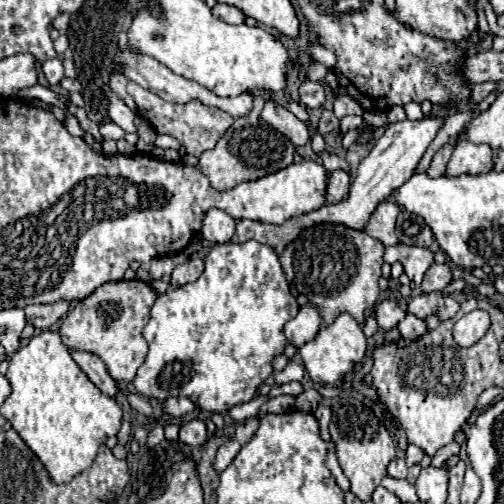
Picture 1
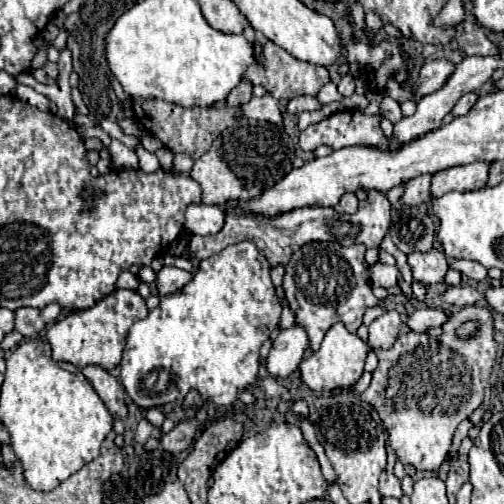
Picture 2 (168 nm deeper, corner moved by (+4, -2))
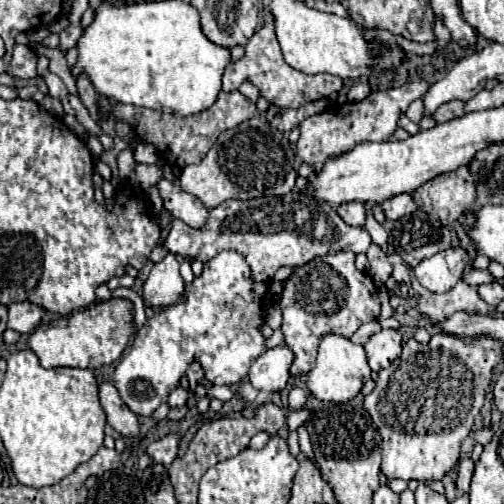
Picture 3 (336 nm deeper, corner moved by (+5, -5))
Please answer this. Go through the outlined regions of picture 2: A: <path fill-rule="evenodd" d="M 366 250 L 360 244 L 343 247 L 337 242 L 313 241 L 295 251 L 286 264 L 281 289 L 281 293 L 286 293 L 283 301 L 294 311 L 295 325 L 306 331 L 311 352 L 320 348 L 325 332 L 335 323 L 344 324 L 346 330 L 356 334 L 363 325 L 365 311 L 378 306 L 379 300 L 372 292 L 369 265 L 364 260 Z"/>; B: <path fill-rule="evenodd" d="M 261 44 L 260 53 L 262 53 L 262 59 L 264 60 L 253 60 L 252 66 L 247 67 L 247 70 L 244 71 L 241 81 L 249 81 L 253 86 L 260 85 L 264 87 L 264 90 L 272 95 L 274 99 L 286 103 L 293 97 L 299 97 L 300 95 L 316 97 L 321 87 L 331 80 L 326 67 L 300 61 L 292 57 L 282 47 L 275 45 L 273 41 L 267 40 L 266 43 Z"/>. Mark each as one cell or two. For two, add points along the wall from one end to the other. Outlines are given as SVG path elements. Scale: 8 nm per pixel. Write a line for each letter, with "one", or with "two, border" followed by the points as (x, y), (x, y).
A: one
B: one

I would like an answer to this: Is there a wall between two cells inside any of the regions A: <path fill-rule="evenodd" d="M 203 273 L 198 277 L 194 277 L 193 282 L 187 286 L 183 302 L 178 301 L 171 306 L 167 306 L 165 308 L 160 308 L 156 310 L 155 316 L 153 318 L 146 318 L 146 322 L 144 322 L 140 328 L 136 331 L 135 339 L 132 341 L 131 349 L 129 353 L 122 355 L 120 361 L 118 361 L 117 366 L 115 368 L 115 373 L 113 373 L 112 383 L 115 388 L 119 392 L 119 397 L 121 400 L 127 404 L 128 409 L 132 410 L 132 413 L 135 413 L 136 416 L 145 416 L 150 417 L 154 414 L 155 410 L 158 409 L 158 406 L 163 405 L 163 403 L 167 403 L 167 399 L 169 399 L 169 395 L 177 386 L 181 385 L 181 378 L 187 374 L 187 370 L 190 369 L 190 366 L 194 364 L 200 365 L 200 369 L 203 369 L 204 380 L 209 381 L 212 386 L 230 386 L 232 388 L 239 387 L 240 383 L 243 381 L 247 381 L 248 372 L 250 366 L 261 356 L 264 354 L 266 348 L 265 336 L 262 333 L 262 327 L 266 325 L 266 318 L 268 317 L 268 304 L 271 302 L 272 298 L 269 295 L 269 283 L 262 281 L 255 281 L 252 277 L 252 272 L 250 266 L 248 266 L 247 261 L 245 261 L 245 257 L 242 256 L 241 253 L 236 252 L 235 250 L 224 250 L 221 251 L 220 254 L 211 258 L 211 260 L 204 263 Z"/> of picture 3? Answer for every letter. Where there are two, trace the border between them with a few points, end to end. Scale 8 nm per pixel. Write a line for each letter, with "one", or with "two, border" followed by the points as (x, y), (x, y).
A: one

